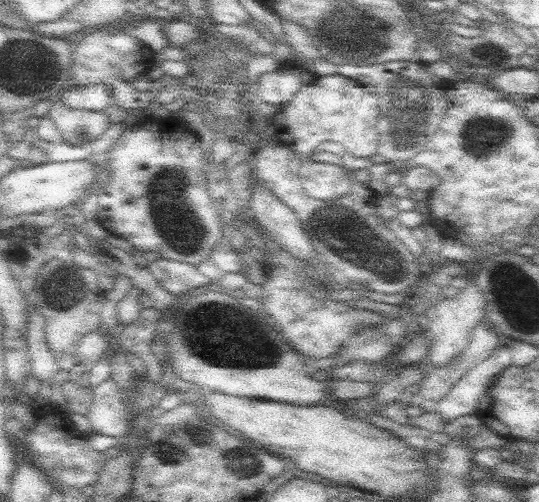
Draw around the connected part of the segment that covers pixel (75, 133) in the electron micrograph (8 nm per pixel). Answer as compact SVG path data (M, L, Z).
M61 100L52 102L49 116L55 120L63 140L69 144L93 142L109 128L109 117L105 111L72 109Z

